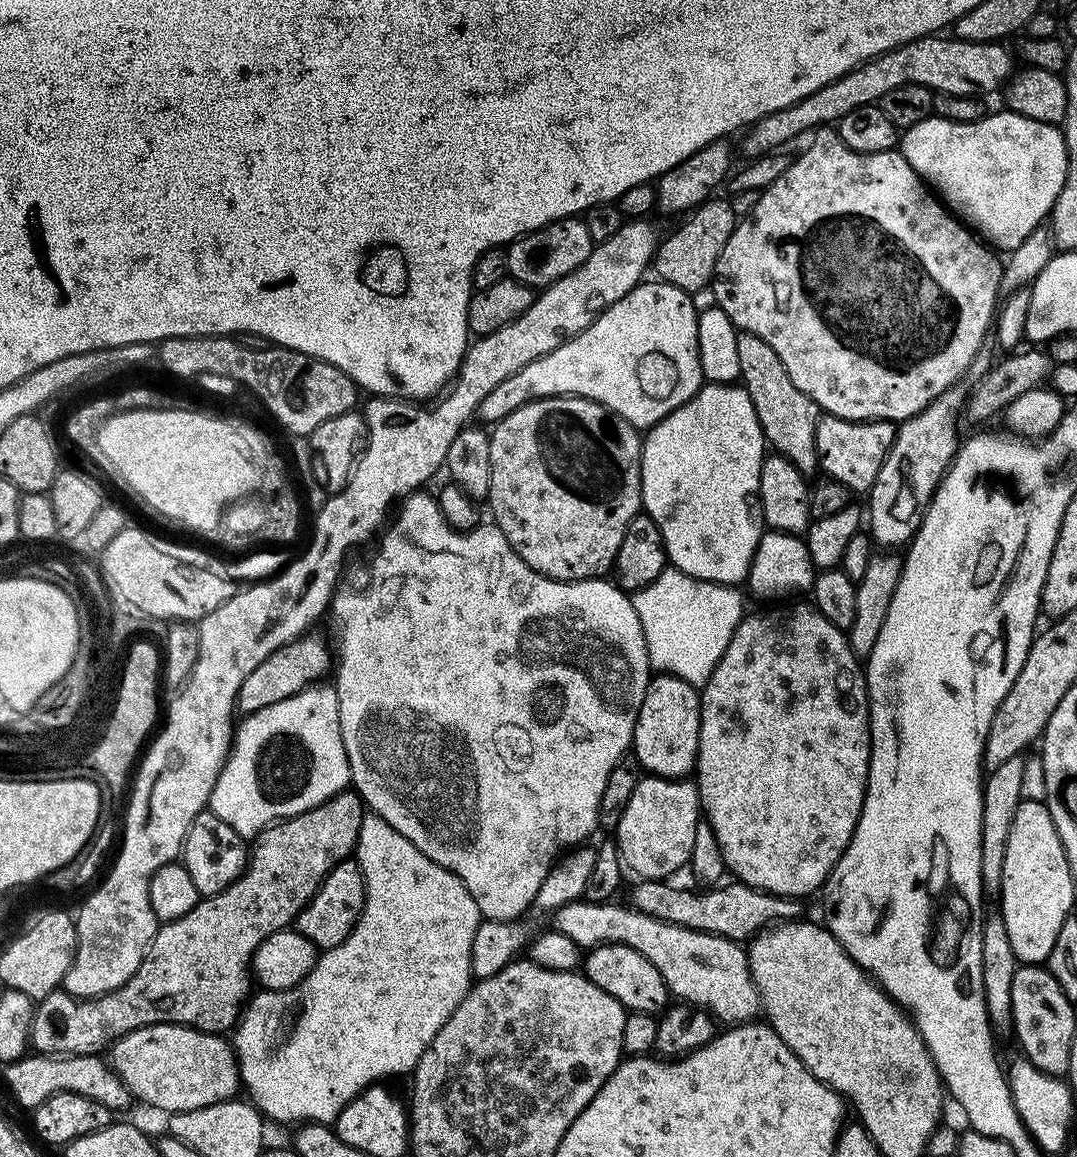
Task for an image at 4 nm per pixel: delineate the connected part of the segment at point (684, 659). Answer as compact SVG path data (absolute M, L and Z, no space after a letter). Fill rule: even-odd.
M668 566L654 582L650 582L635 593L636 613L642 622L642 630L648 647L649 665L657 673L676 676L693 686L703 686L714 674L730 638L745 615L744 600L735 587L726 584L711 584L708 580L699 580L687 576L677 568Z

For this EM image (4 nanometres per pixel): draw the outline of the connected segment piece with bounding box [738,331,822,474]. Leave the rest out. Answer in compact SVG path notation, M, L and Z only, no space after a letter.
M738 331L738 366L742 387L750 394L750 402L754 402L767 447L775 455L785 456L794 462L800 472L815 473L818 468L816 423L822 415L820 407L809 396L802 394L794 382L790 382L786 366L782 366L778 354L774 354L774 349L762 342L762 338Z

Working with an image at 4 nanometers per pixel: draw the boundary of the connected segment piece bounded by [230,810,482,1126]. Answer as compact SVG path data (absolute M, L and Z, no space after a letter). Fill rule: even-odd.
M365 811L362 818L362 826L358 830L358 842L354 859L359 864L364 875L364 909L360 915L360 921L354 926L354 930L342 942L342 946L334 946L319 953L316 965L310 970L310 974L298 985L300 992L300 1013L296 1016L296 1021L292 1024L292 1029L288 1032L288 1037L284 1040L284 999L283 992L270 992L260 990L255 993L245 1003L239 1020L236 1021L230 1032L230 1045L236 1056L236 1064L240 1073L240 1084L248 1091L247 1099L251 1101L257 1111L263 1114L270 1121L277 1120L280 1124L292 1124L299 1126L305 1122L314 1124L331 1125L342 1109L352 1101L359 1092L365 1092L373 1084L381 1083L383 1076L400 1076L411 1073L416 1067L416 1063L422 1058L426 1046L434 1042L434 1034L446 1026L446 1018L454 1014L454 1010L466 998L469 988L472 987L474 979L471 972L470 956L471 946L474 941L475 931L478 930L482 921L478 902L466 890L466 886L450 870L438 866L410 838L402 838L390 822L382 819L377 812Z

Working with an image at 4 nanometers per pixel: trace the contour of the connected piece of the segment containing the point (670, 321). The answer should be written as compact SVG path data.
M663 282L648 283L637 284L634 290L630 290L630 294L605 308L590 327L541 360L531 360L522 366L522 370L498 382L498 386L494 386L494 390L490 390L490 394L486 394L480 402L478 416L485 420L483 423L495 425L496 421L506 418L522 405L531 400L543 400L546 396L585 396L587 400L609 408L633 428L647 430L678 406L685 404L705 383L698 358L698 313L692 305L691 295L681 288Z

